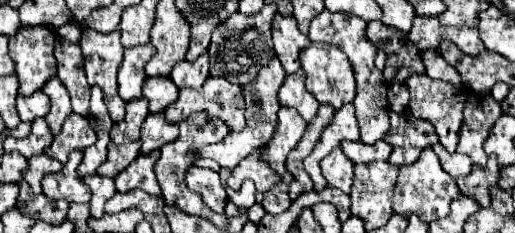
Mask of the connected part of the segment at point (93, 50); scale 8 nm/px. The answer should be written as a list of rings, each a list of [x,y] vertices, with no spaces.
[[[85,27],[79,45],[85,55],[85,73],[89,85],[99,85],[105,93],[105,105],[113,123],[125,117],[125,101],[117,93],[117,69],[123,61],[121,31],[99,33]]]

